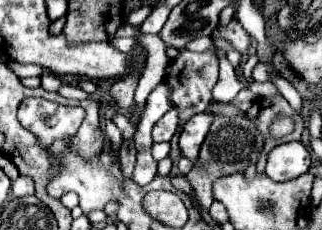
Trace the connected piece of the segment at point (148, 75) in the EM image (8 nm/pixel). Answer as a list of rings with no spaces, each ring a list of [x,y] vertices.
[[[123,23],[117,31],[115,31],[115,37],[133,37],[145,51],[147,51],[147,67],[139,79],[139,85],[137,85],[137,93],[135,93],[135,101],[137,101],[137,109],[133,111],[131,115],[131,123],[137,125],[139,121],[139,115],[143,111],[143,105],[147,101],[147,95],[149,91],[163,83],[165,79],[165,69],[169,65],[169,59],[165,55],[165,45],[161,41],[159,35],[147,35],[147,33],[141,33],[137,27],[133,25],[127,25]]]

